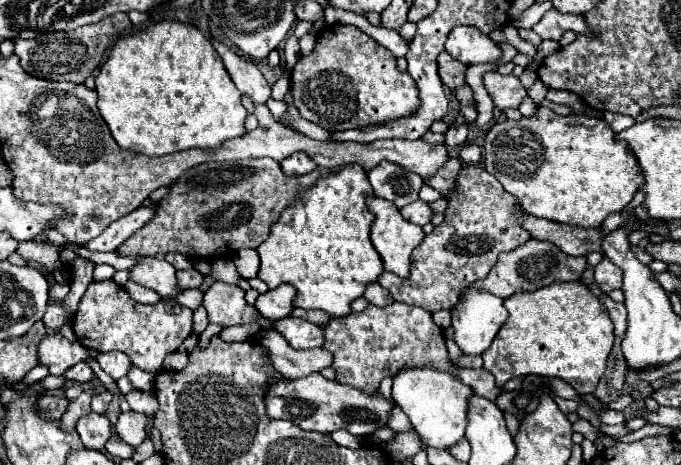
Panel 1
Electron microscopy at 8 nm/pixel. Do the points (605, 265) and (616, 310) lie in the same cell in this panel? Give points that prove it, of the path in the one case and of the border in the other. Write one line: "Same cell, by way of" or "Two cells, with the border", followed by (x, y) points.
Two cells, with the border (595, 282), (596, 286), (598, 287), (598, 290), (601, 290), (601, 293), (603, 295), (609, 296)

